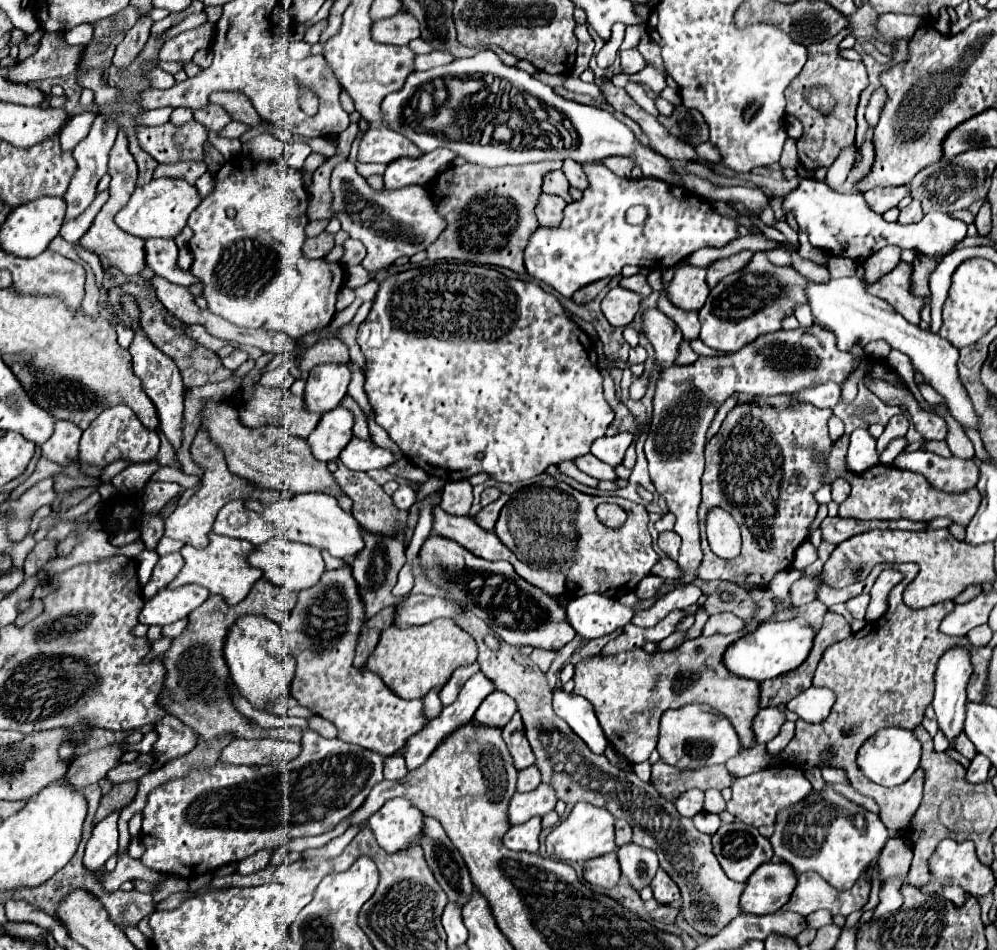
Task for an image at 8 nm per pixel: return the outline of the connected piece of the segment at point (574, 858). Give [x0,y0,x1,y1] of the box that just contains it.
[547,802,615,862]

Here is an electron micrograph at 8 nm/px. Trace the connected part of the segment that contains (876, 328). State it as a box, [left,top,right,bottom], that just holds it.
[805,276,981,430]

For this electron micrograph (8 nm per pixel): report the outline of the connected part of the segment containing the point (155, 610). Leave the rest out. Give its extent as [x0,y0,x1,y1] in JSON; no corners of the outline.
[139,584,209,626]

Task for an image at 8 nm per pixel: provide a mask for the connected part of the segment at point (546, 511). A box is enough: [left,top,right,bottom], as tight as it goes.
[495,484,659,598]

